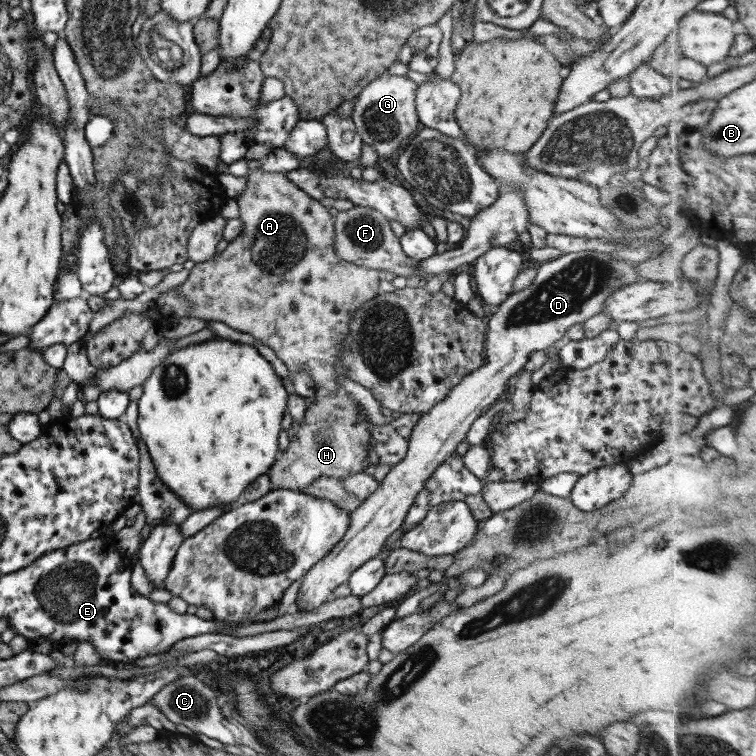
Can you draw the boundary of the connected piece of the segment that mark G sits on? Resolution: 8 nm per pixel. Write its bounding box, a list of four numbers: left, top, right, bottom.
[350,71,420,160]

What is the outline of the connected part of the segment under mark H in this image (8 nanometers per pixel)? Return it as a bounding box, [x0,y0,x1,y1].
[267,390,372,491]

